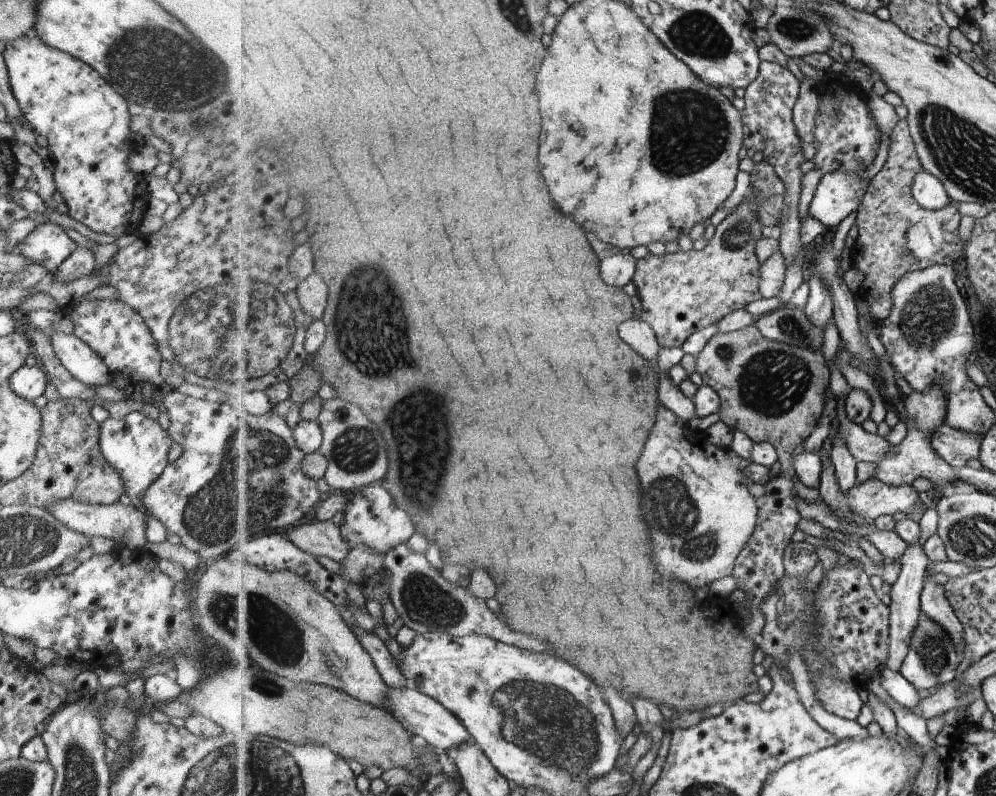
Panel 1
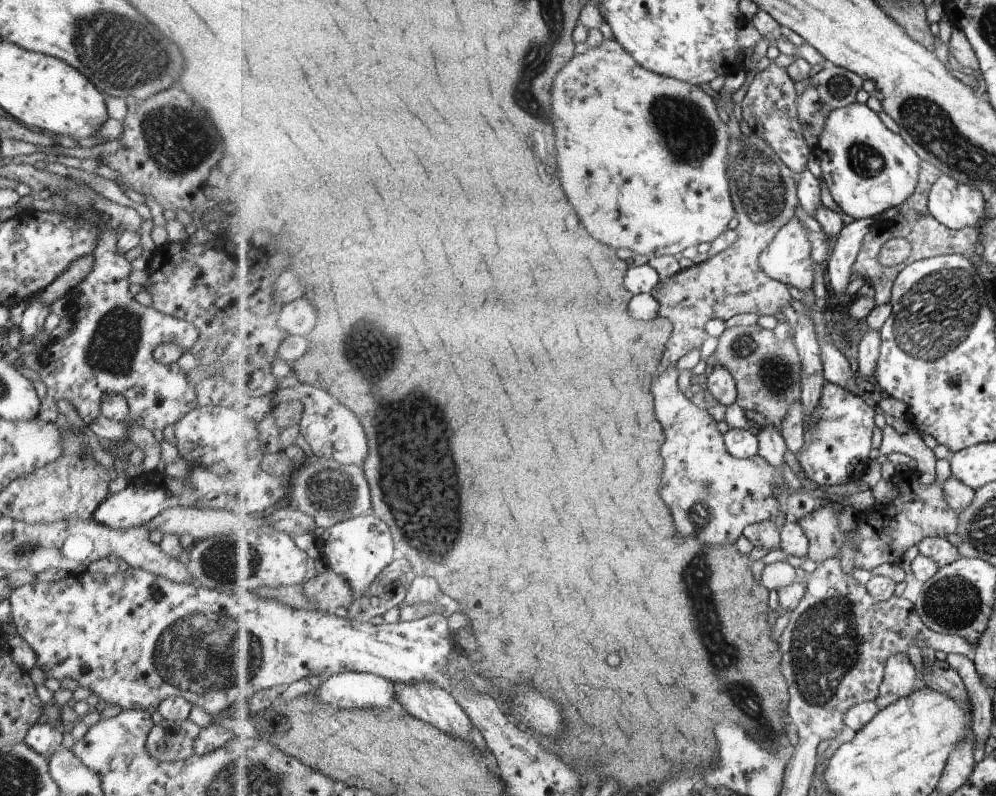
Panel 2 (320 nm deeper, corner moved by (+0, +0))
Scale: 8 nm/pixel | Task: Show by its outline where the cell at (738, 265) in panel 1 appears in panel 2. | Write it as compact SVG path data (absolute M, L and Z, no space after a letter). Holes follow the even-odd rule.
M755 132L749 136L743 135L740 139L733 139L733 154L737 154L737 158L733 158L733 162L729 164L729 178L738 217L738 226L735 229L738 234L737 240L714 257L702 263L693 264L669 280L661 281L662 289L659 293L651 292L659 301L659 316L673 323L673 332L665 346L665 352L658 358L659 366L663 371L674 367L677 360L684 355L694 351L698 352L701 344L709 337L705 330L709 320L720 318L723 322L727 322L734 316L747 313L781 317L781 312L793 304L789 285L763 272L758 260L761 251L771 244L779 230L795 216L795 208L799 206L798 188L795 188L795 180L793 180L795 174L789 168L785 168L781 157L773 150L773 147Z

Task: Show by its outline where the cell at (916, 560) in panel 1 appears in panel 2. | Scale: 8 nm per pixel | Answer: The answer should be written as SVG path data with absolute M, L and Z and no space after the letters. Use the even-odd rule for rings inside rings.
M905 653L891 655L886 664L884 682L880 686L880 695L876 700L880 708L885 708L915 691L917 673L911 660L909 660L909 656Z

